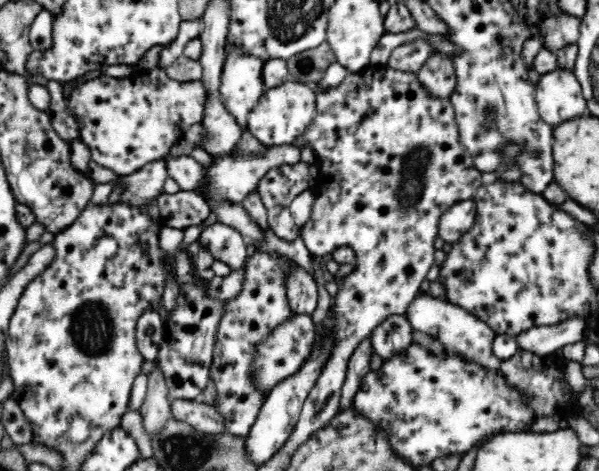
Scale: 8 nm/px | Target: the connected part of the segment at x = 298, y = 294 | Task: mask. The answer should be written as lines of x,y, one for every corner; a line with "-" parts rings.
299,266
292,277
288,277
288,300
293,314
312,315
318,301
315,279

